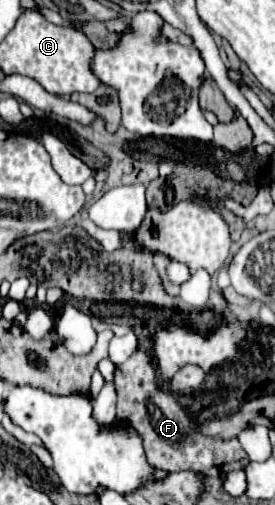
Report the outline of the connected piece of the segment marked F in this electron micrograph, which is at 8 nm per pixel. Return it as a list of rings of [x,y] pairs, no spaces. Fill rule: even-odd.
[[[135,351],[115,369],[115,389],[117,417],[133,423],[137,433],[143,437],[143,449],[151,467],[167,473],[191,469],[207,477],[225,477],[227,473],[249,465],[249,457],[237,439],[223,441],[217,437],[203,437],[183,407],[171,399],[163,399],[163,393],[155,393],[155,367],[145,351]]]

